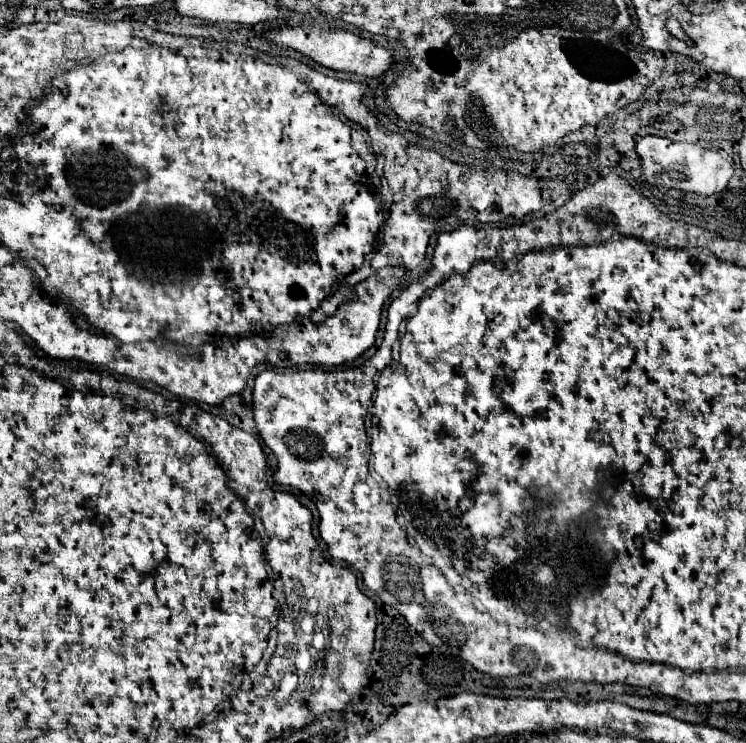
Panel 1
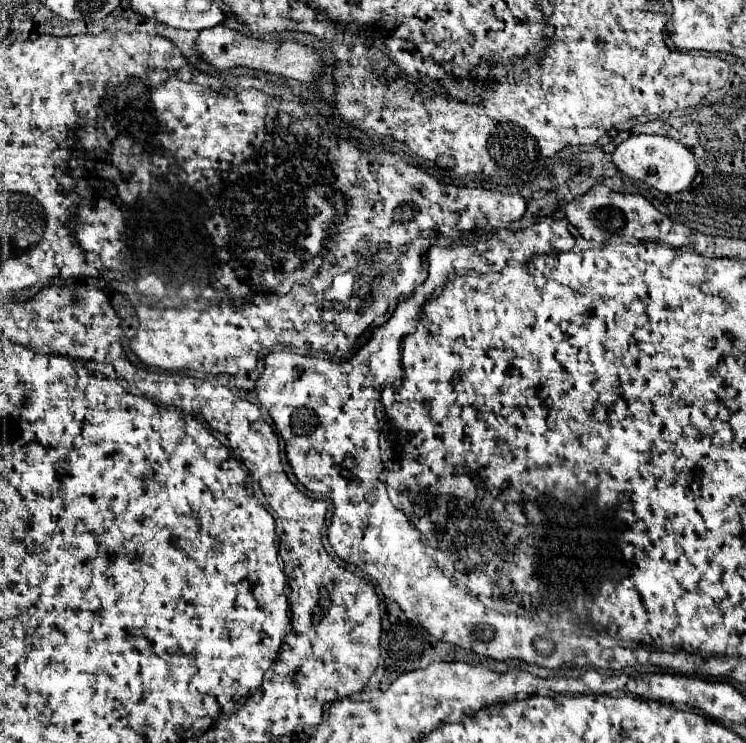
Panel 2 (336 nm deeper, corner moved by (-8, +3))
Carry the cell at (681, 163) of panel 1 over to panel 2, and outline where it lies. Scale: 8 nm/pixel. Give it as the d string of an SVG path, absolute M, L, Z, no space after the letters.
M636 134L636 136L630 136L628 140L624 140L614 150L612 162L622 174L626 174L634 180L642 180L648 186L654 186L662 194L676 194L676 192L686 190L698 170L694 154L684 144L680 144L668 136L648 136L648 134Z

